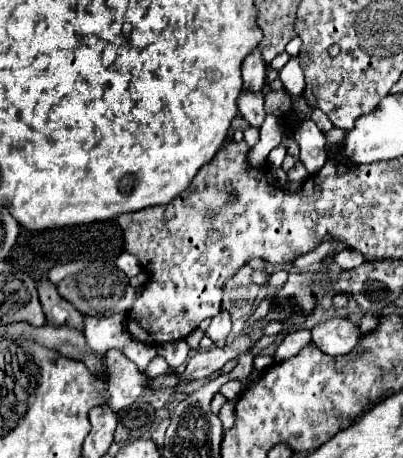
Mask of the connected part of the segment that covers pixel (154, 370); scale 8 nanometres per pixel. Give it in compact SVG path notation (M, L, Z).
M155 356L151 362L149 362L149 366L145 368L145 374L147 376L151 376L151 378L155 378L155 376L161 376L161 374L169 374L169 366L167 366L167 362L161 358L161 356Z

